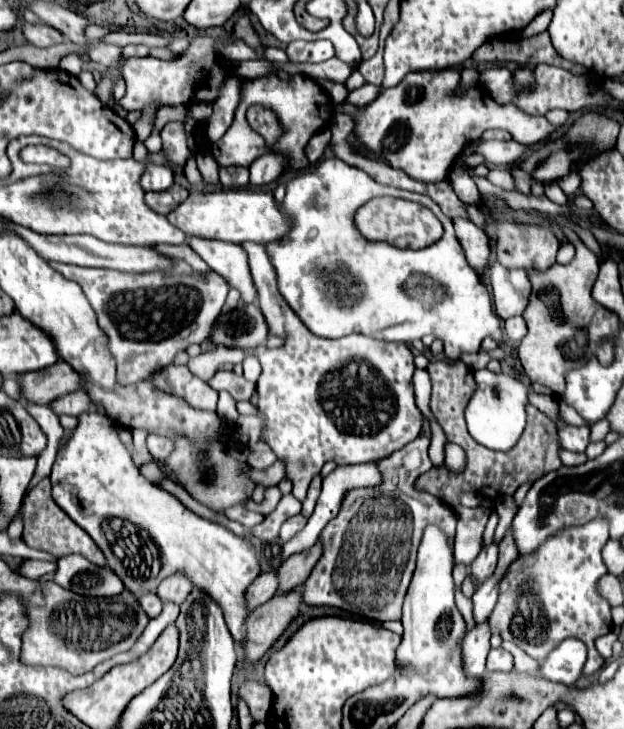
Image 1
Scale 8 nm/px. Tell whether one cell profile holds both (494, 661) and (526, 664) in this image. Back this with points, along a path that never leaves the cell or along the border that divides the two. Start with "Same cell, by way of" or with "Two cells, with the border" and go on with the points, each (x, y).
Two cells, with the border (502, 647), (503, 649), (505, 649), (505, 651), (508, 651), (509, 653), (511, 653), (511, 655), (513, 655), (514, 670)

